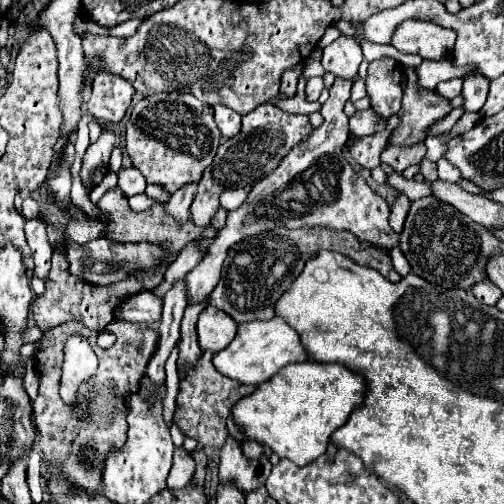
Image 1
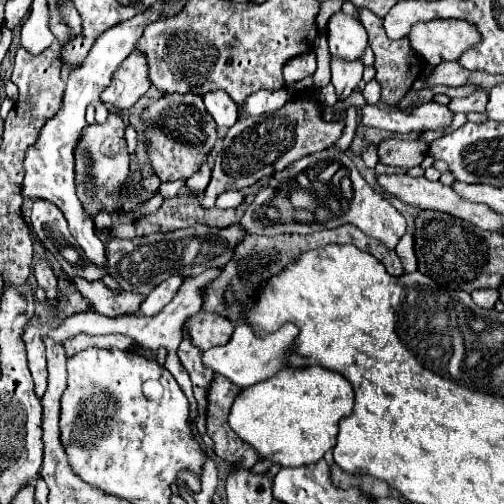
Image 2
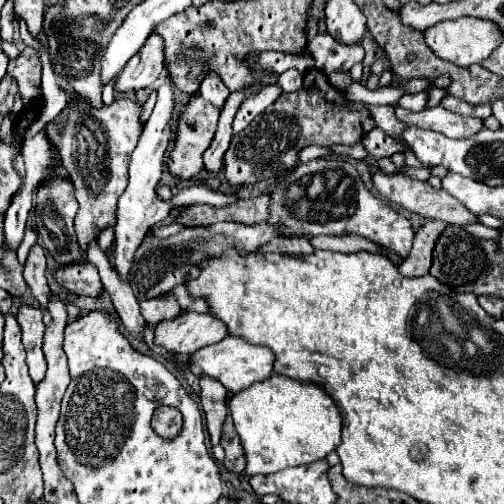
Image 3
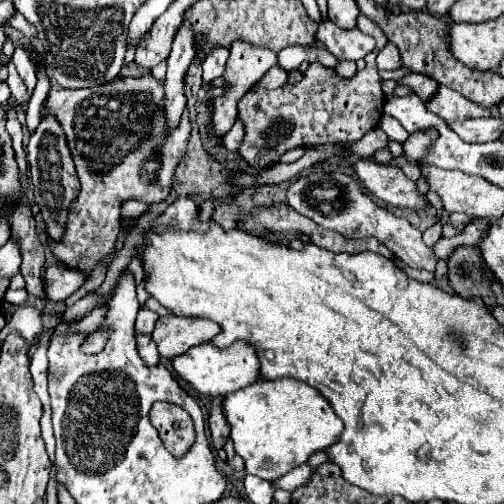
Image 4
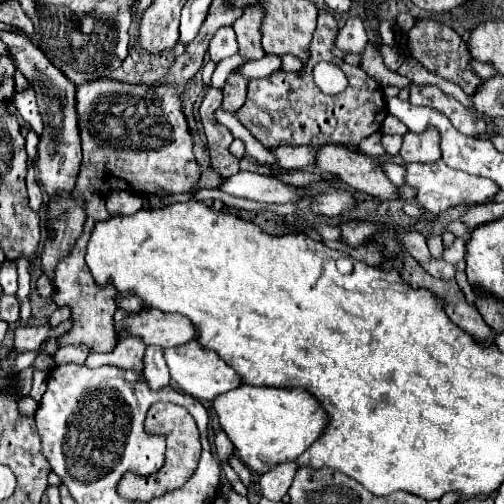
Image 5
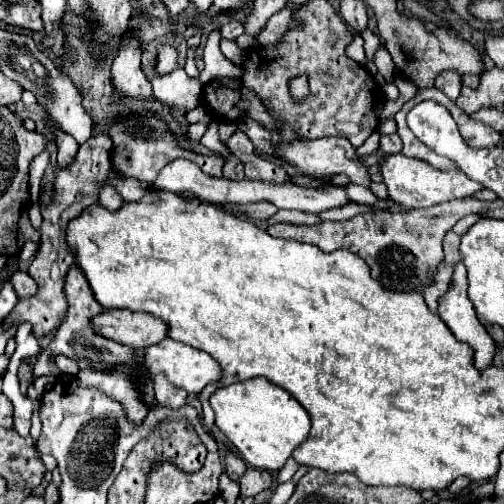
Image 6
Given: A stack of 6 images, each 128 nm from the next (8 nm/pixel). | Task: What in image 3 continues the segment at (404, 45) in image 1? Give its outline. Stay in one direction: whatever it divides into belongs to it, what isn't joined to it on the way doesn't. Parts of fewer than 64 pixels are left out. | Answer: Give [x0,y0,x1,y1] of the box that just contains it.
[426,18,502,66]

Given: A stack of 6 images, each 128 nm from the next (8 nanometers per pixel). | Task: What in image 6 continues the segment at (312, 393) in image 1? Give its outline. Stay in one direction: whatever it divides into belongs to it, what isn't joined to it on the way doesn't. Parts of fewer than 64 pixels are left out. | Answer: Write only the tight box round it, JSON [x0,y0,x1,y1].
[210,378,310,472]

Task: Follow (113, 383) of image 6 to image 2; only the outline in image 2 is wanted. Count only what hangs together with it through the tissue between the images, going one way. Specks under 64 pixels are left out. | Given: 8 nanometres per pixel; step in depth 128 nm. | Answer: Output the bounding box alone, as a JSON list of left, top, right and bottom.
[140,276,182,316]

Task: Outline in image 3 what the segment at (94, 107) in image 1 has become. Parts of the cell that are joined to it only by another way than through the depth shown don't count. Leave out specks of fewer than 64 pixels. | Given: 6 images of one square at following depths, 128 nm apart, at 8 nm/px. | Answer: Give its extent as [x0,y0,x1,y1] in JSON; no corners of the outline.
[116,34,164,92]

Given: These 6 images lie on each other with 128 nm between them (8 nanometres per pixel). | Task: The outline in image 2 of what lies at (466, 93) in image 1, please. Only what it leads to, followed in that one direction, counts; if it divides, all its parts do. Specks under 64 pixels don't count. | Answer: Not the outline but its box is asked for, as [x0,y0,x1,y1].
[448,90,488,112]

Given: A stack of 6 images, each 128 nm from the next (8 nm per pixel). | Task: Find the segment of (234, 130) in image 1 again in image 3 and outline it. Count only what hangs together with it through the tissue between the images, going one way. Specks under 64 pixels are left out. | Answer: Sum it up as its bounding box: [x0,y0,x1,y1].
[200,72,230,108]

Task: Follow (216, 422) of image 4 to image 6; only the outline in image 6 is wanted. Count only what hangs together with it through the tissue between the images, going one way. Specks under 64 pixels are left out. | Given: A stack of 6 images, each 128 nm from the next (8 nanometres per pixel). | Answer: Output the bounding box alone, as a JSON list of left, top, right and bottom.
[224,452,246,482]

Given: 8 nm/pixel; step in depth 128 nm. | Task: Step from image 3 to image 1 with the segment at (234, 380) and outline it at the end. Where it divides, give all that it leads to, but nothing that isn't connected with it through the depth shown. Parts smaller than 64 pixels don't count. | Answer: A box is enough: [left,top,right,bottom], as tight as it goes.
[212,318,308,386]

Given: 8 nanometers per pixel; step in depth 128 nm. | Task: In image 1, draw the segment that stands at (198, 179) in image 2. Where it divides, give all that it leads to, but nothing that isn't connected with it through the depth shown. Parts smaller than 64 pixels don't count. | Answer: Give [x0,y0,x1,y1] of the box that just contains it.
[166,182,198,222]

